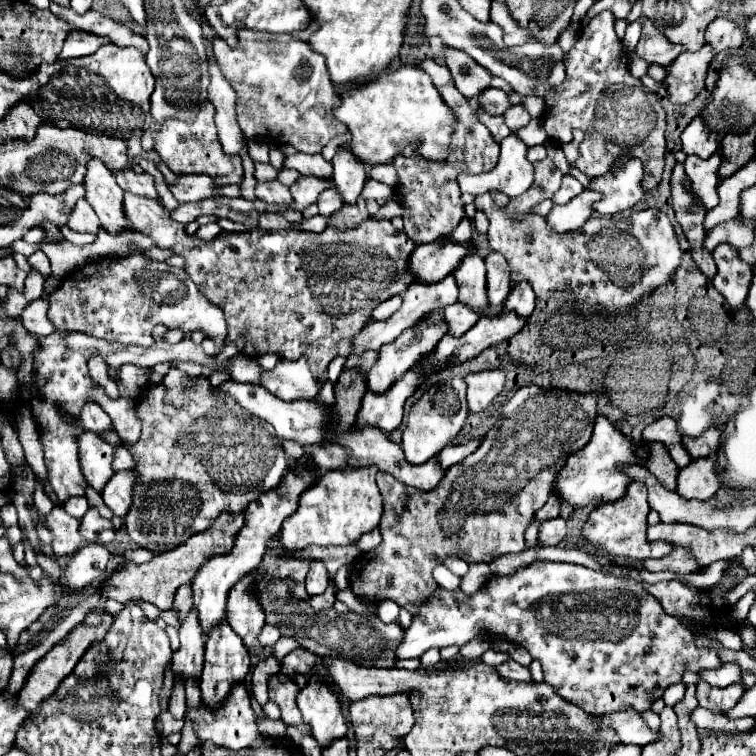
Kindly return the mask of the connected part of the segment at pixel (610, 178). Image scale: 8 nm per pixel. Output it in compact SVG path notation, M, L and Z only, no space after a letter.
M628 159L622 167L590 179L588 189L602 193L602 199L596 201L592 209L600 215L614 215L634 207L644 197L644 191L640 189L642 177L642 161Z

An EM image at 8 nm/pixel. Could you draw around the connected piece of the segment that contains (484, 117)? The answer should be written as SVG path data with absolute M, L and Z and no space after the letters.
M478 111L478 119L490 129L492 139L494 139L496 143L500 143L504 137L508 137L508 135L512 133L512 131L506 127L506 123L504 123L502 117L492 117L492 115L484 113L484 111Z

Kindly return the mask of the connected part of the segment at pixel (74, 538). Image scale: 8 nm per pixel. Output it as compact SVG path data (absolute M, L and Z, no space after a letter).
M56 505L46 517L44 517L44 525L50 529L52 533L52 549L56 557L62 555L72 555L76 553L76 549L82 543L82 537L78 533L78 519L70 517L60 505Z

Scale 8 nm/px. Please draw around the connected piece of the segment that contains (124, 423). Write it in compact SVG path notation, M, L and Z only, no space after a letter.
M96 385L96 389L90 392L89 398L110 415L110 419L114 423L114 431L122 439L122 445L128 447L128 445L134 445L138 441L140 421L136 419L135 403L132 400L123 398L112 400L100 385Z

